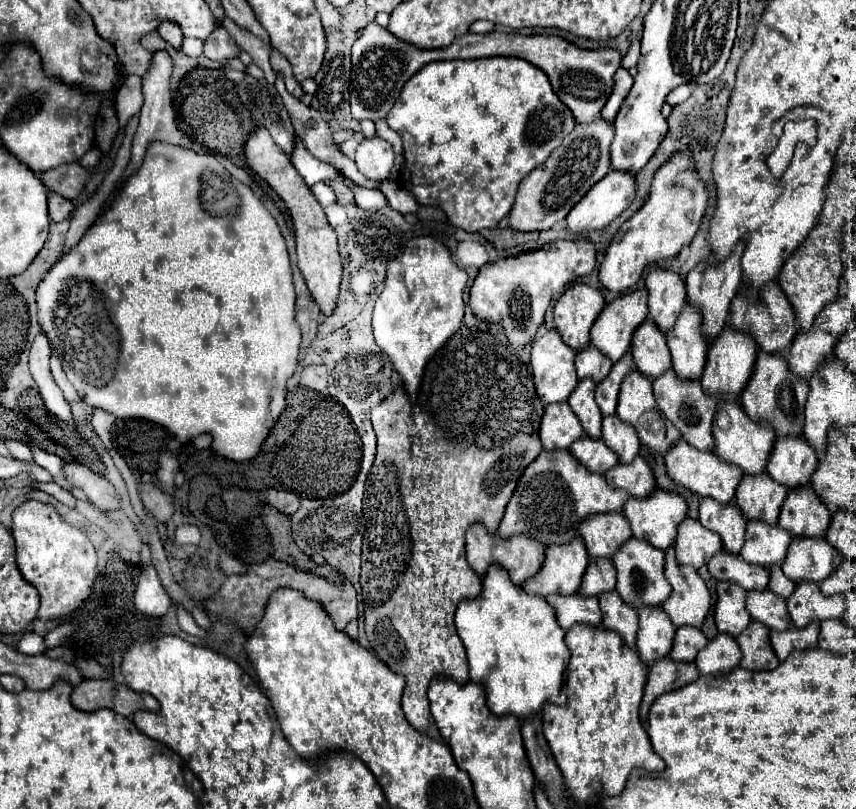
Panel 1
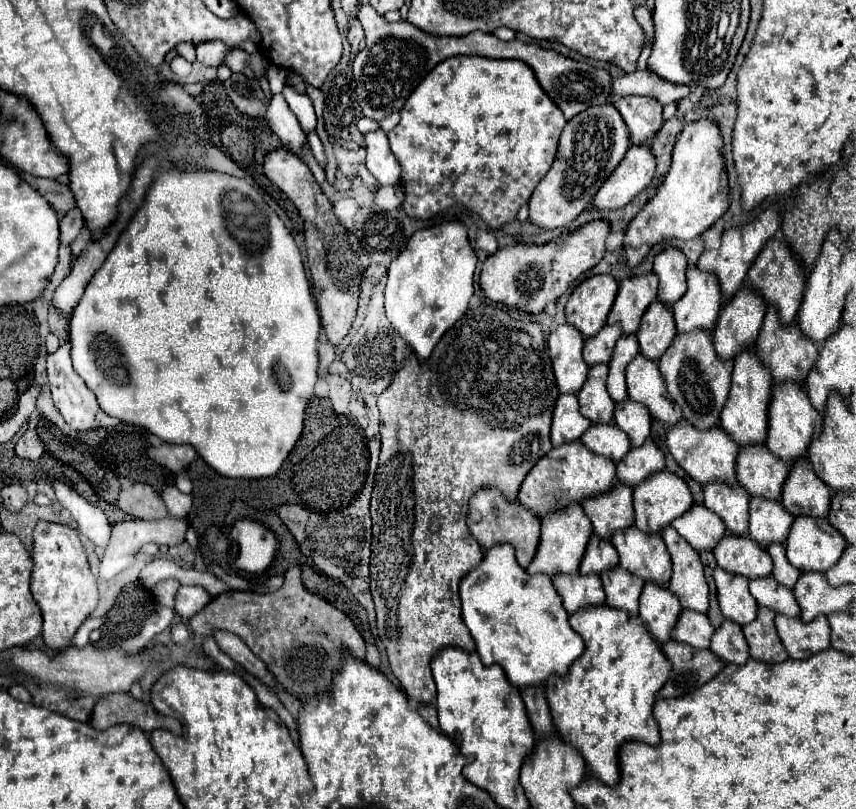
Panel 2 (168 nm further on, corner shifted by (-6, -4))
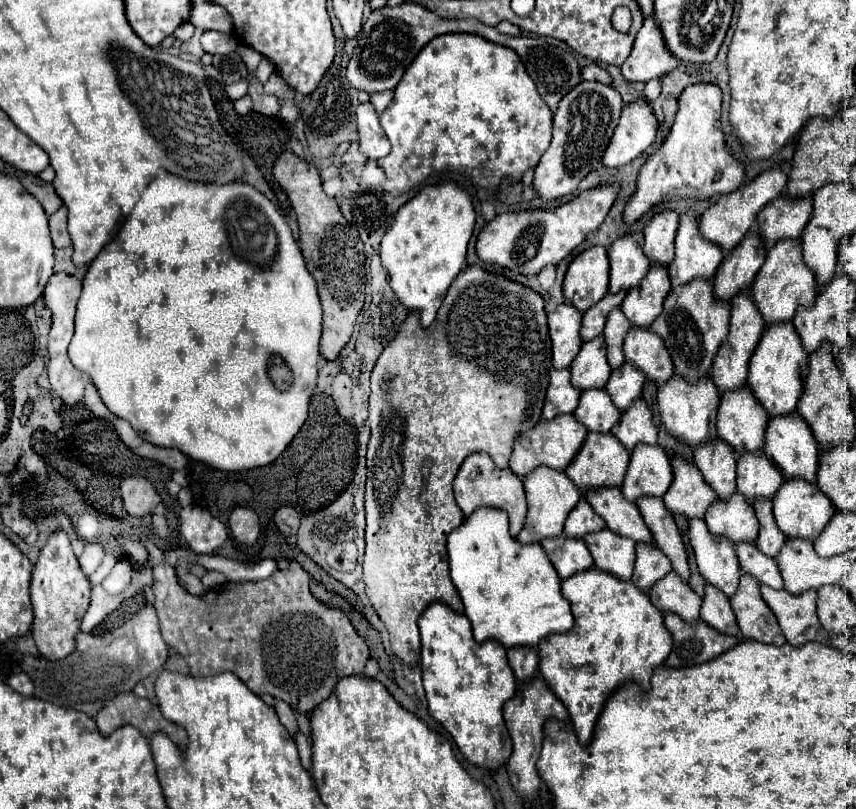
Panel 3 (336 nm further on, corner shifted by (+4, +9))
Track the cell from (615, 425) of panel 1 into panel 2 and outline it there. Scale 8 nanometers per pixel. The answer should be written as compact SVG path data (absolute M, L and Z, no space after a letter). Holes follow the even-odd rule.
M621 401L615 405L615 425L629 435L631 445L643 445L649 437L651 415L643 405L635 405L635 401Z

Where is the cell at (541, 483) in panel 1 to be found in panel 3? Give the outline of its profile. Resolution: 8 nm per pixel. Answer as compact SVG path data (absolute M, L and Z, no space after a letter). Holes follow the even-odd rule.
M557 416L557 420L553 420L553 422L541 420L537 424L537 428L529 430L529 434L525 434L523 438L519 438L515 442L509 468L519 478L525 478L539 466L549 466L553 470L563 472L573 462L573 458L579 454L585 440L587 440L587 428L583 424L577 424L577 420L573 420L573 416Z

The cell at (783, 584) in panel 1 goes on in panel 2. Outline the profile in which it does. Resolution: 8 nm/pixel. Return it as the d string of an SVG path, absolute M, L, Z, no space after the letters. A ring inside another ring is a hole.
M771 545L771 549L767 549L767 551L769 551L771 559L773 559L773 573L771 573L771 575L773 575L781 585L793 589L793 585L795 585L795 581L797 581L797 577L799 577L801 573L797 573L799 569L795 569L795 567L787 561L787 557L785 557L785 545Z

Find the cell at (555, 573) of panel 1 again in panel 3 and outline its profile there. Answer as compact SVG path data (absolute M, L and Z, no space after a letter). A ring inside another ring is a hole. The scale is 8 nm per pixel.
M539 468L537 472L533 472L533 476L527 476L523 484L525 484L529 512L527 512L525 526L521 534L517 536L517 540L521 544L533 544L545 538L559 538L563 534L563 526L565 526L569 512L575 508L575 504L581 498L575 484L567 478L565 472L553 472L551 468Z

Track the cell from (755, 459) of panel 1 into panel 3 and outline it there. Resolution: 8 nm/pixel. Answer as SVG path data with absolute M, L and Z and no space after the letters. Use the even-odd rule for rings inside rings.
M737 296L737 302L733 302L731 308L731 326L725 344L721 344L721 352L717 352L717 360L713 360L713 370L711 370L711 380L717 386L721 394L725 392L735 392L747 384L747 370L749 370L749 360L763 336L765 324L761 324L761 316L757 316L757 308L753 308L753 300L749 296Z

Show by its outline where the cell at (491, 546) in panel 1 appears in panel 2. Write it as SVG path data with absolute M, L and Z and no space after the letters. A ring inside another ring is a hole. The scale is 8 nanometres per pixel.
M481 487L479 491L473 493L473 497L469 499L469 511L467 511L467 527L473 533L473 537L479 541L479 545L483 549L489 549L497 543L511 543L517 551L517 561L521 567L527 567L537 551L539 545L539 517L535 517L535 513L529 513L529 509L523 509L523 505L519 505L519 501L507 501L507 497L503 497L499 493L499 489L491 489L491 487Z

